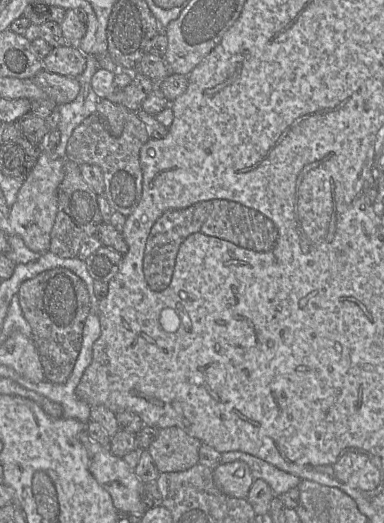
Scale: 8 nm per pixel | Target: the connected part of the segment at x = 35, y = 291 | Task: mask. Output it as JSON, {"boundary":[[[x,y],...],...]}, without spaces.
{"boundary":[[[57,267],[21,283],[19,304],[31,327],[46,380],[62,384],[73,370],[82,345],[82,332],[90,312],[90,297],[84,281],[71,270]]]}

